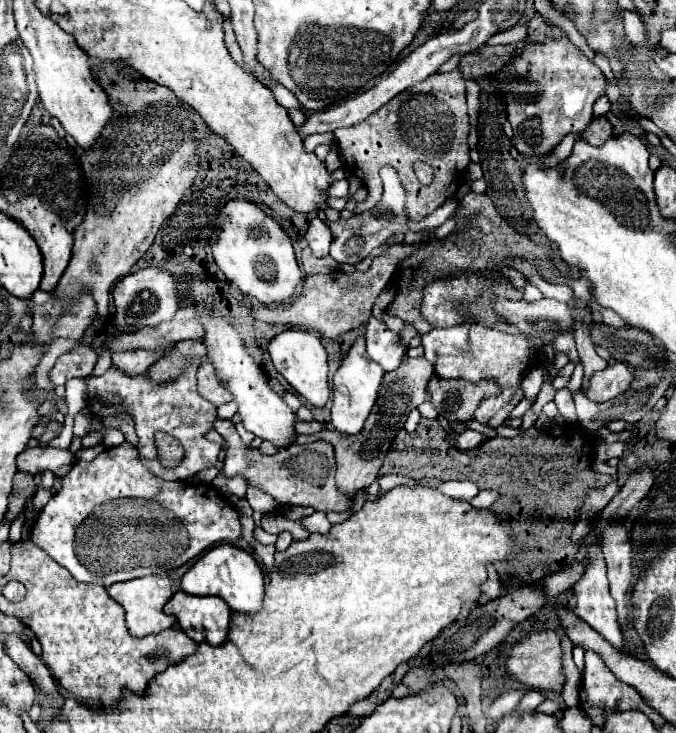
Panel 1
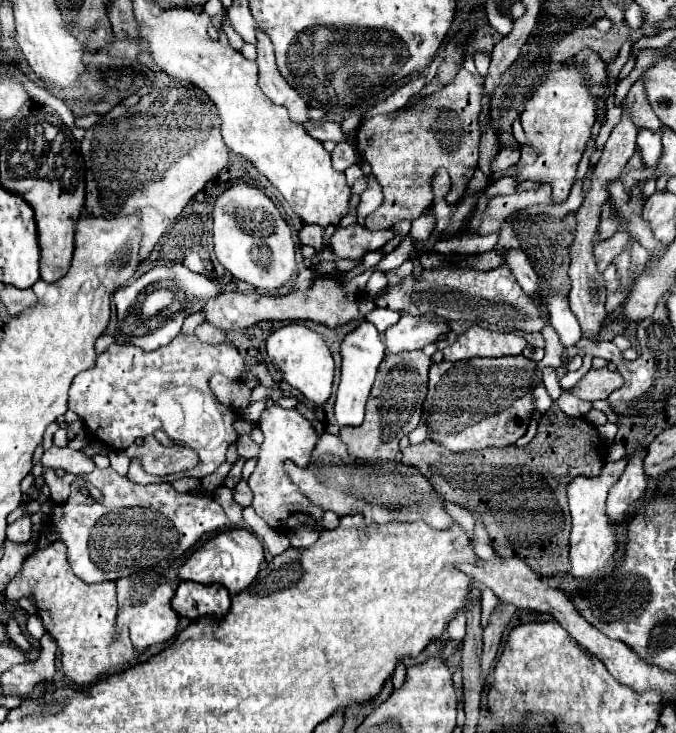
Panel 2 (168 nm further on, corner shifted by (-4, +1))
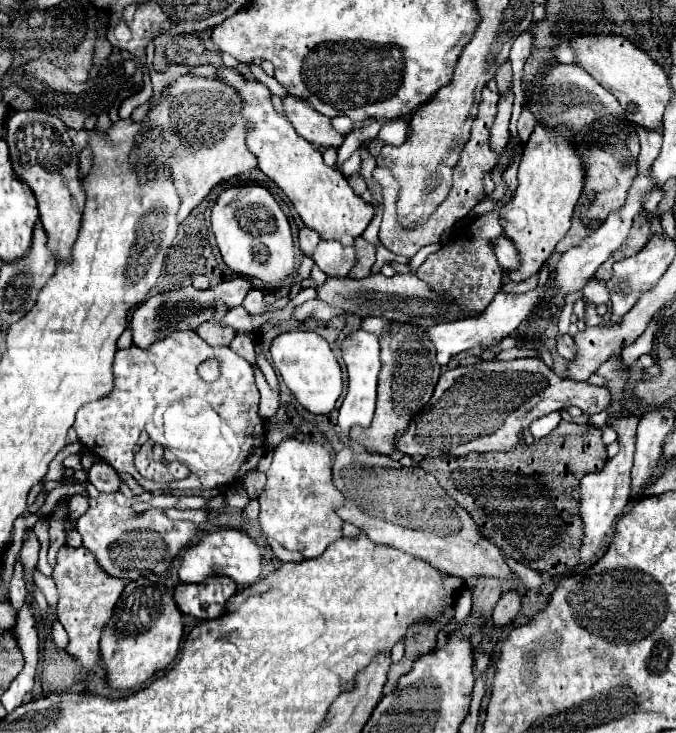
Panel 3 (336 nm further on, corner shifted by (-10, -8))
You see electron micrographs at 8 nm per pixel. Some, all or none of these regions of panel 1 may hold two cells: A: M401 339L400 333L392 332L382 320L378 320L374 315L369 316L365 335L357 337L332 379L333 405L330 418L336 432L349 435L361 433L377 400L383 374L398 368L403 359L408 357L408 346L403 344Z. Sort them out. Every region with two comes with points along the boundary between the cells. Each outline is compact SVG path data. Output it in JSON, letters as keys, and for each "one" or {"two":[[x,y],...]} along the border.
{"A":{"two":[[364,336],[366,352],[385,371]]}}

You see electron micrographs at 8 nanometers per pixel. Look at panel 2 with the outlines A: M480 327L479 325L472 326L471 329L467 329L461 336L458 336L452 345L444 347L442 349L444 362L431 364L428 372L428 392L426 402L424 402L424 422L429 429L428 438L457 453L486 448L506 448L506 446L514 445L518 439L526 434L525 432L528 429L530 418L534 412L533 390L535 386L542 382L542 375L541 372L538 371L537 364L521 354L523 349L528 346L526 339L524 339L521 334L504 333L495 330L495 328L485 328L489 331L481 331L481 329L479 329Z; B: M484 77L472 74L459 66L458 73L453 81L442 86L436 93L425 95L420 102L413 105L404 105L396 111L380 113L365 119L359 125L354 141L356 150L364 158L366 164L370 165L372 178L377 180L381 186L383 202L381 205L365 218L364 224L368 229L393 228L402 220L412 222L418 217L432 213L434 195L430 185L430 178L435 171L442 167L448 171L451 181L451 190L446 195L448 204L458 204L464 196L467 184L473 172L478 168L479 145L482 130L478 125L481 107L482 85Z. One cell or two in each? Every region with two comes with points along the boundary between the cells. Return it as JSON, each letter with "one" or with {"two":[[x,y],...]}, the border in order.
{"A":{"two":[[520,354],[474,357],[455,362],[444,361]]},"B":"one"}

